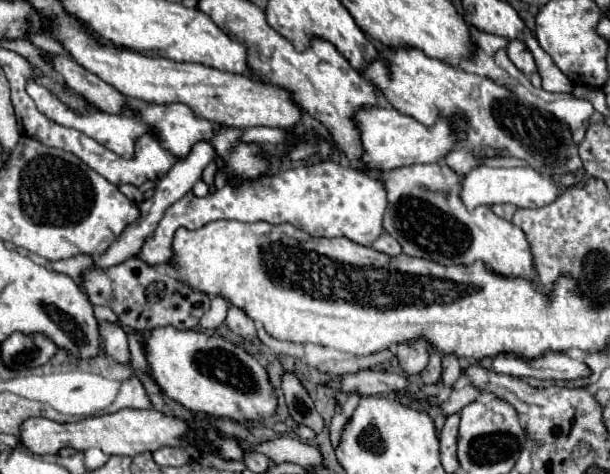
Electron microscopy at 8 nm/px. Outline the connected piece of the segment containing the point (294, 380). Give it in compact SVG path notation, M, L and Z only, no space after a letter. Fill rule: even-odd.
M285 371L283 379L281 379L281 389L285 393L285 403L287 403L287 409L289 409L289 415L293 417L293 421L303 423L303 425L311 427L315 433L319 433L323 429L323 419L315 411L313 399L311 399L309 391L305 389L305 385L301 383L299 375L293 371Z

